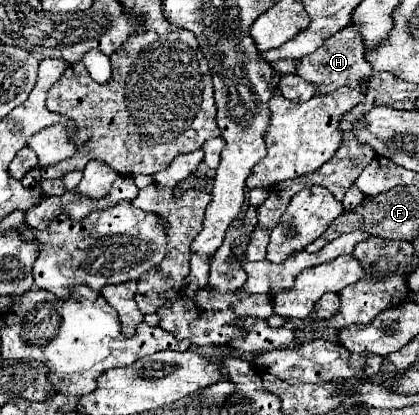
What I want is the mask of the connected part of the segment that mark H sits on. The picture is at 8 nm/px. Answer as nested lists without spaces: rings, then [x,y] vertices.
[[[354,23],[348,25],[346,29],[338,31],[330,39],[326,39],[322,43],[322,47],[318,47],[314,53],[302,57],[300,65],[298,65],[298,75],[302,79],[306,79],[308,83],[314,83],[318,87],[316,89],[318,95],[332,93],[342,85],[360,89],[360,79],[370,75],[370,65],[364,59],[364,41],[362,41],[358,25],[354,25]]]

